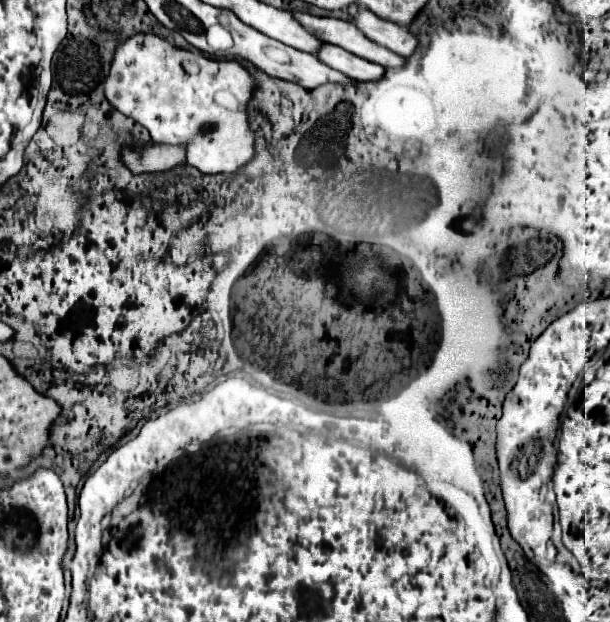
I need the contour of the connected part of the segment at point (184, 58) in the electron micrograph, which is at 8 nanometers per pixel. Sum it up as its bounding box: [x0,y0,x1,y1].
[105,36,255,174]

